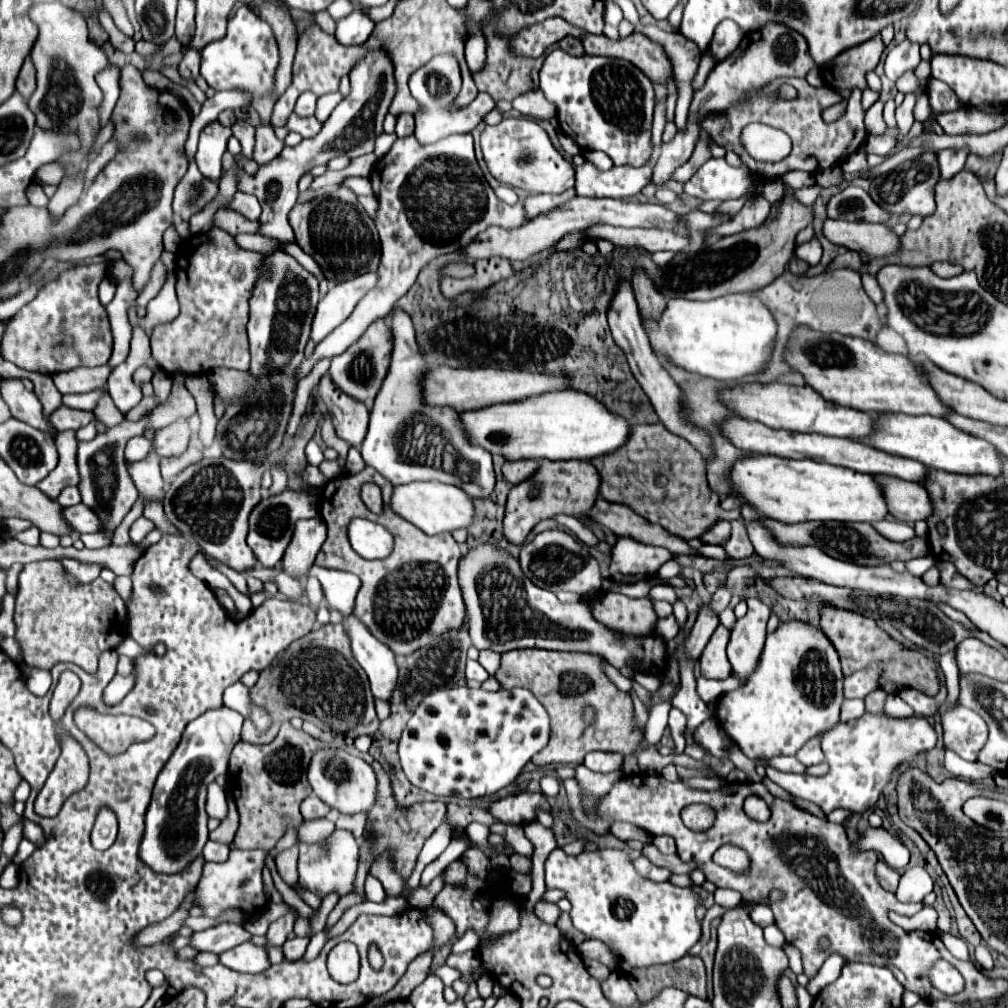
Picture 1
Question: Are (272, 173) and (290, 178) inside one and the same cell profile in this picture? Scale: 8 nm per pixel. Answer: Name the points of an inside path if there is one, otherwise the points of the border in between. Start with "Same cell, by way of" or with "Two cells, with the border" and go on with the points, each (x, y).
Same cell, by way of (282, 171)

